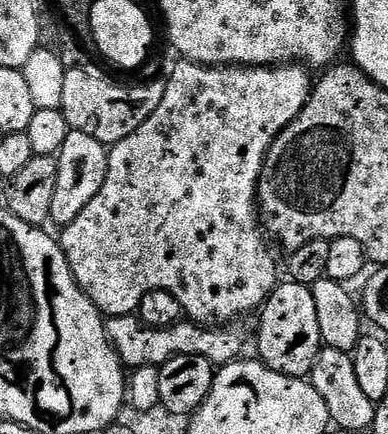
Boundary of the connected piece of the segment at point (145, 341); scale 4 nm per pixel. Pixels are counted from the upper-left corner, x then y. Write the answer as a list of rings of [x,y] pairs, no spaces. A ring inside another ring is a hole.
[[[129,315],[107,318],[106,328],[112,350],[117,353],[125,366],[133,370],[144,365],[161,367],[175,356],[201,356],[214,367],[228,365],[241,356],[240,337],[232,327],[209,327],[207,324],[197,323],[191,319],[181,319],[165,329],[149,329],[135,316]]]

